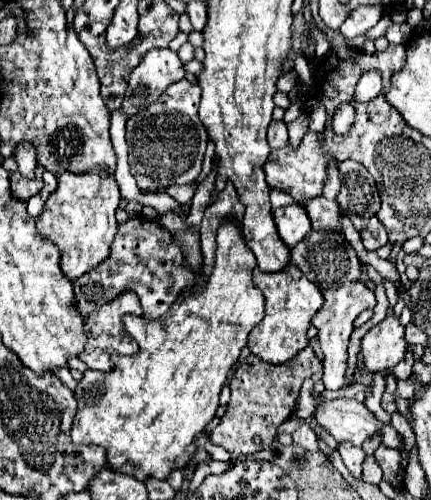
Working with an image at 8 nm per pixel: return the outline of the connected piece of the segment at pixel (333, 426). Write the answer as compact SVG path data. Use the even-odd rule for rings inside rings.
M314 397L318 405L316 419L326 431L338 441L350 441L352 445L360 447L366 439L380 435L382 443L386 447L400 449L402 447L402 435L396 433L396 429L390 423L380 423L374 413L370 413L364 403L356 399L334 399L334 401L322 401L320 397Z

